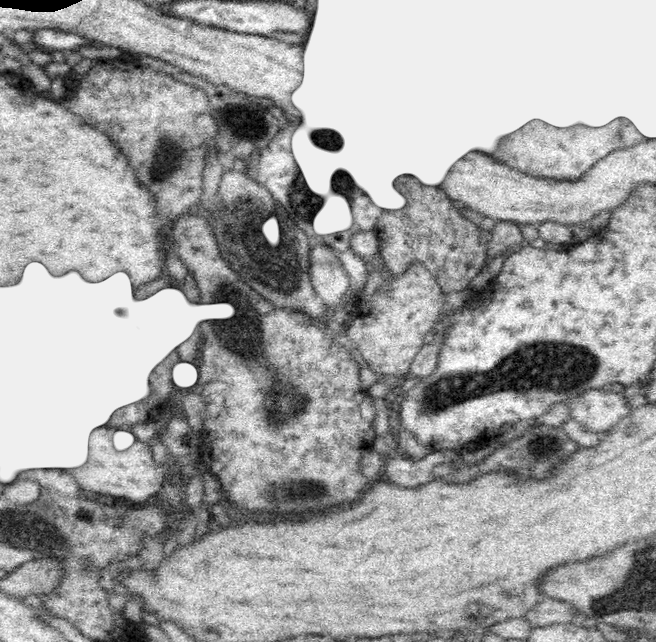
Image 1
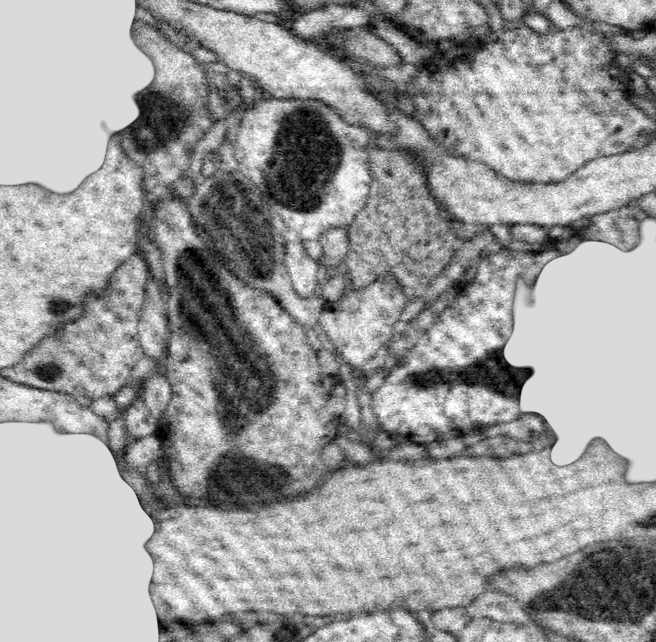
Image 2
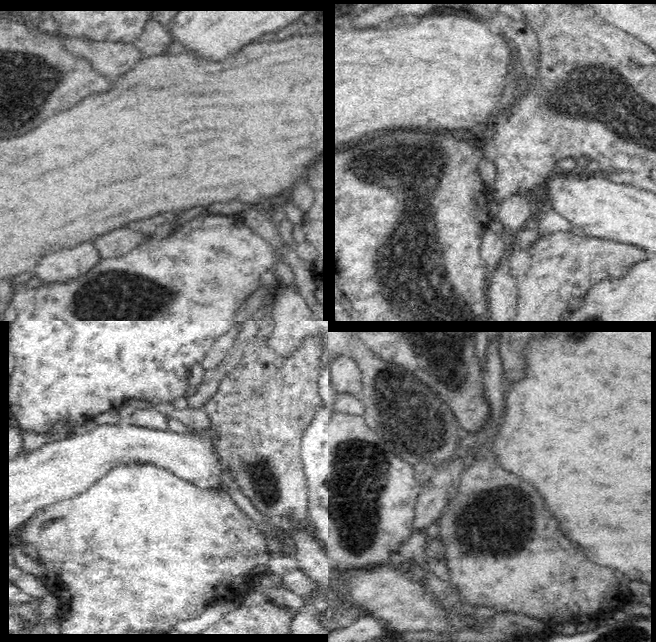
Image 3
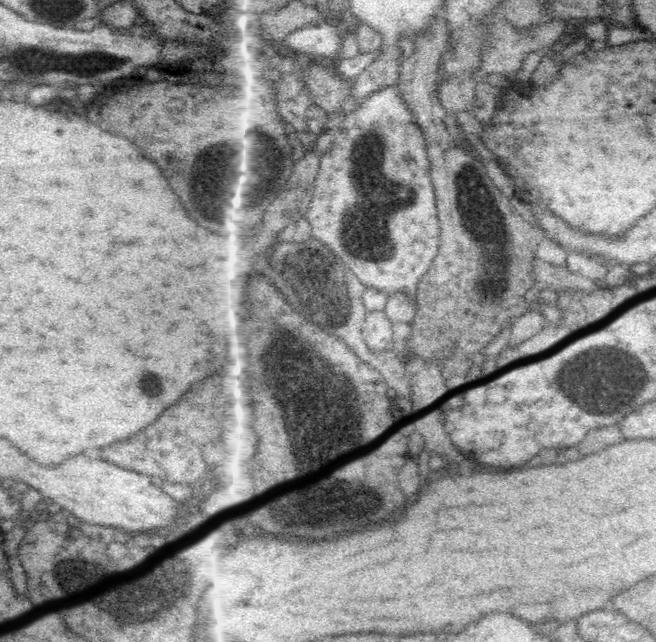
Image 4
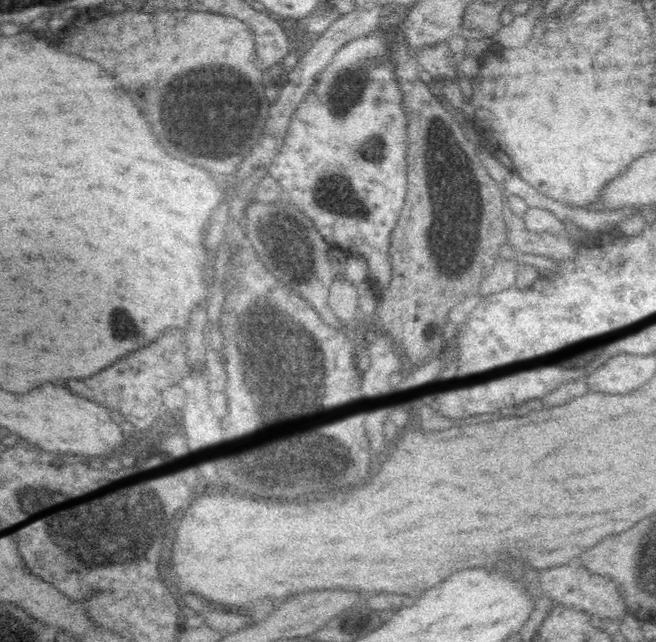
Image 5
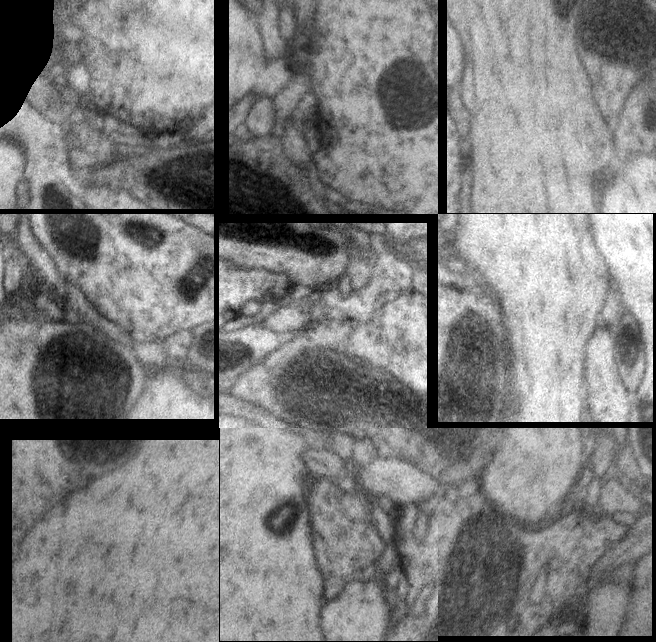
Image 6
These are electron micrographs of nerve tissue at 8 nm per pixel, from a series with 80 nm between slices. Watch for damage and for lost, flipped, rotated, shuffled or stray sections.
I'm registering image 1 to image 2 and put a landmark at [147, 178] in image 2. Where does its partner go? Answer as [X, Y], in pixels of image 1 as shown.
[172, 206]

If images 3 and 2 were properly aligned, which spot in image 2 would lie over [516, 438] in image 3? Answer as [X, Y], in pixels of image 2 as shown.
[137, 206]

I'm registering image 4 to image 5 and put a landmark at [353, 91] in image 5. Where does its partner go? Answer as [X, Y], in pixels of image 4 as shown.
[383, 136]

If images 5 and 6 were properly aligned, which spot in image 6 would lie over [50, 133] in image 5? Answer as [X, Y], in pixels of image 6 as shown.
[94, 584]

